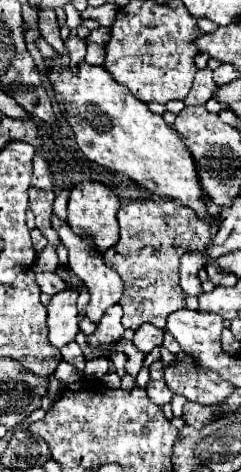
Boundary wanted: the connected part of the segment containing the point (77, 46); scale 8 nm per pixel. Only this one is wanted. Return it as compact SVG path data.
M74 36L74 38L68 38L64 44L66 44L66 48L68 48L68 56L70 56L70 70L76 74L76 70L78 70L78 64L84 60L86 46L84 46L84 42L82 42L78 36Z

